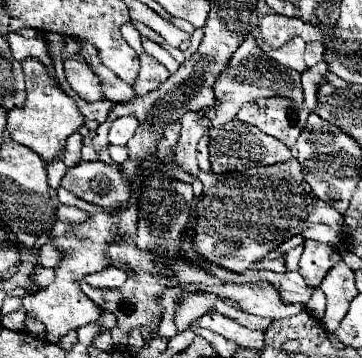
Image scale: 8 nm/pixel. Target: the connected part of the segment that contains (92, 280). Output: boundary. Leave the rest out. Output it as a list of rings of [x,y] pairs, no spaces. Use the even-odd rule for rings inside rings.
[[[108,266],[104,268],[102,272],[96,272],[96,274],[90,274],[88,278],[88,284],[94,286],[94,288],[102,288],[102,290],[114,290],[118,286],[124,284],[124,272],[120,268],[114,268],[114,266]]]

